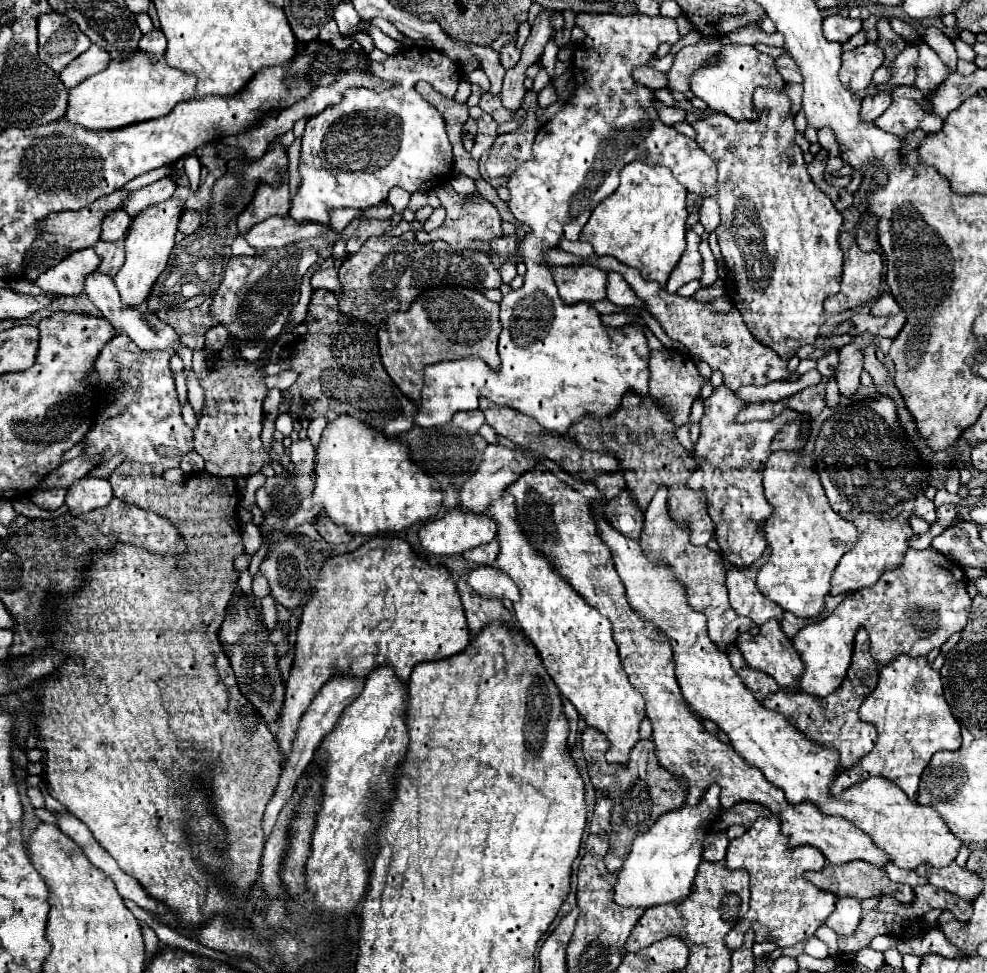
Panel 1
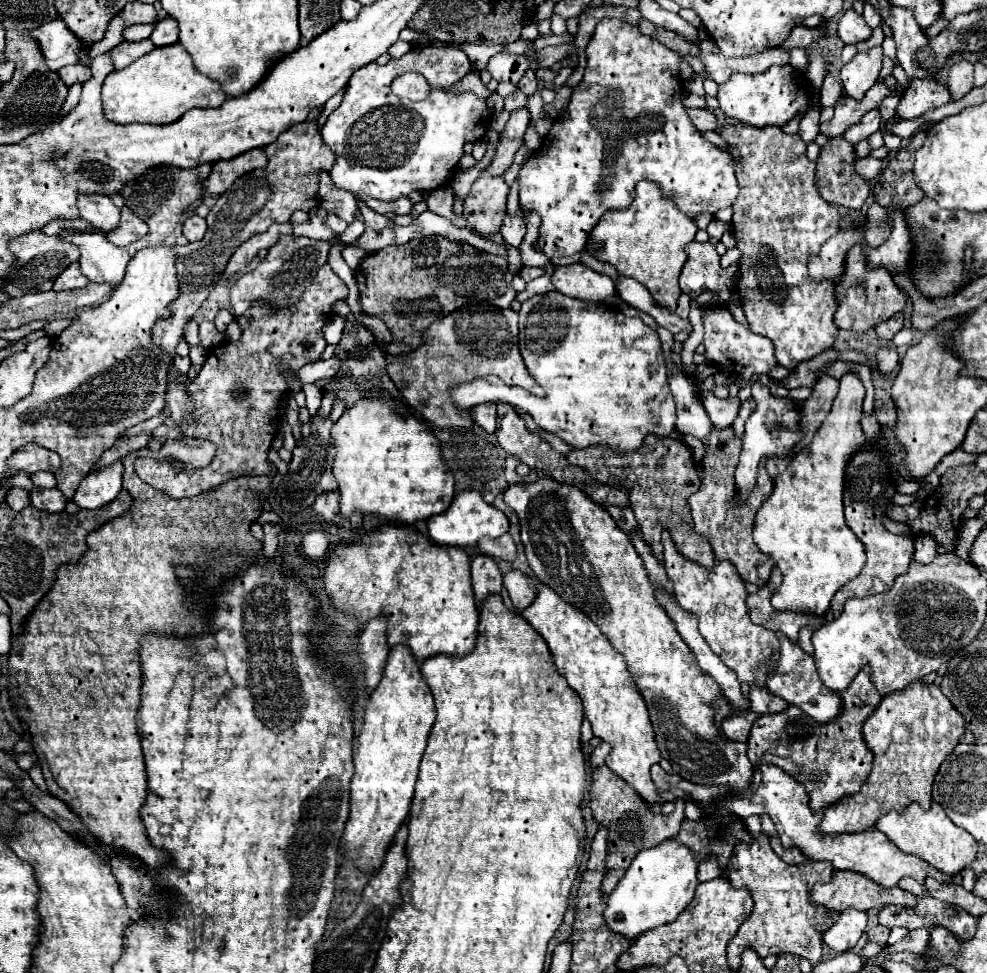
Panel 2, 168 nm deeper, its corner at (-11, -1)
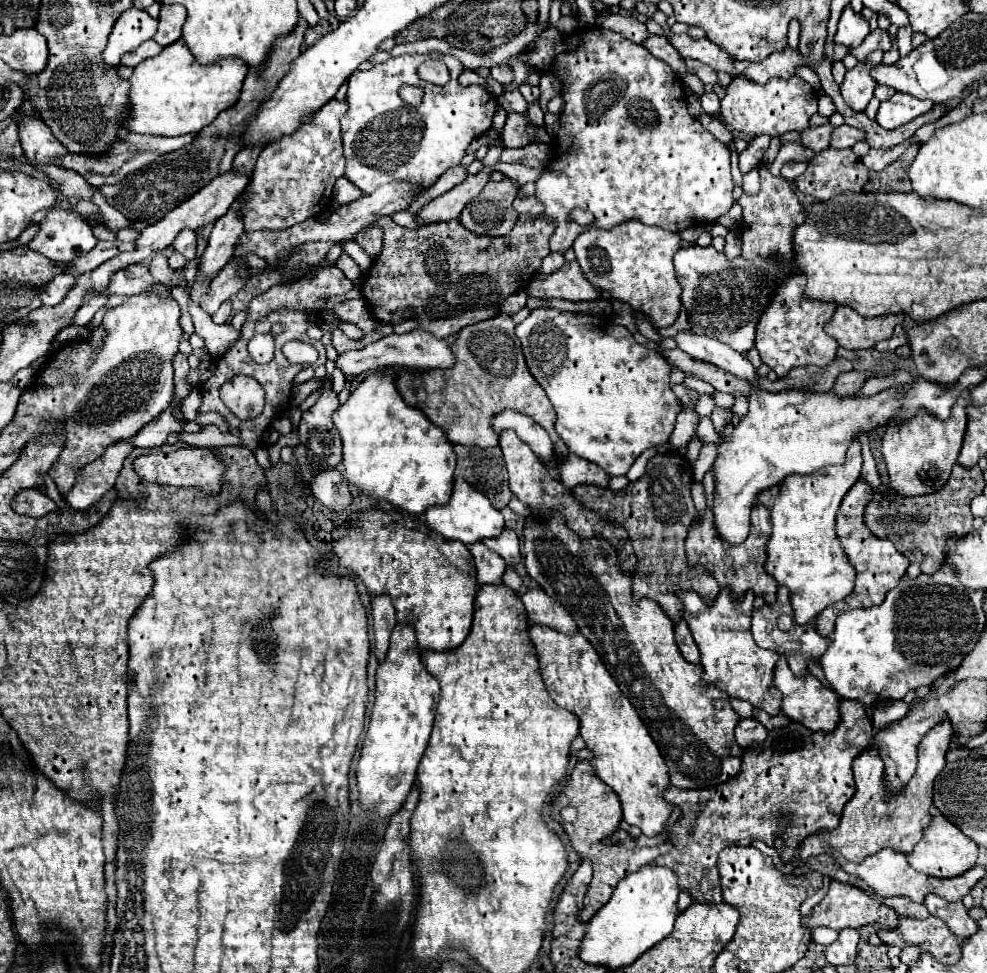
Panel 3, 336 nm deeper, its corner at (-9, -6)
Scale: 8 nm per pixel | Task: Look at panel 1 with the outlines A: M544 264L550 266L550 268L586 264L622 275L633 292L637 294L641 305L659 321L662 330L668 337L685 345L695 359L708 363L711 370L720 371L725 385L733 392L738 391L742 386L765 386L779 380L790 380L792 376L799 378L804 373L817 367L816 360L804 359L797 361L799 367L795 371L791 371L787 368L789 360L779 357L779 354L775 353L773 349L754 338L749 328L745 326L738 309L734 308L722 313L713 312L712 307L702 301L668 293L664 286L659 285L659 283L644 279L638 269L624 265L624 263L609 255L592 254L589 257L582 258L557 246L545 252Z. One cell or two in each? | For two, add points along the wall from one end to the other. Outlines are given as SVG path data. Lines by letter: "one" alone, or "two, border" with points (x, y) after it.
A: one

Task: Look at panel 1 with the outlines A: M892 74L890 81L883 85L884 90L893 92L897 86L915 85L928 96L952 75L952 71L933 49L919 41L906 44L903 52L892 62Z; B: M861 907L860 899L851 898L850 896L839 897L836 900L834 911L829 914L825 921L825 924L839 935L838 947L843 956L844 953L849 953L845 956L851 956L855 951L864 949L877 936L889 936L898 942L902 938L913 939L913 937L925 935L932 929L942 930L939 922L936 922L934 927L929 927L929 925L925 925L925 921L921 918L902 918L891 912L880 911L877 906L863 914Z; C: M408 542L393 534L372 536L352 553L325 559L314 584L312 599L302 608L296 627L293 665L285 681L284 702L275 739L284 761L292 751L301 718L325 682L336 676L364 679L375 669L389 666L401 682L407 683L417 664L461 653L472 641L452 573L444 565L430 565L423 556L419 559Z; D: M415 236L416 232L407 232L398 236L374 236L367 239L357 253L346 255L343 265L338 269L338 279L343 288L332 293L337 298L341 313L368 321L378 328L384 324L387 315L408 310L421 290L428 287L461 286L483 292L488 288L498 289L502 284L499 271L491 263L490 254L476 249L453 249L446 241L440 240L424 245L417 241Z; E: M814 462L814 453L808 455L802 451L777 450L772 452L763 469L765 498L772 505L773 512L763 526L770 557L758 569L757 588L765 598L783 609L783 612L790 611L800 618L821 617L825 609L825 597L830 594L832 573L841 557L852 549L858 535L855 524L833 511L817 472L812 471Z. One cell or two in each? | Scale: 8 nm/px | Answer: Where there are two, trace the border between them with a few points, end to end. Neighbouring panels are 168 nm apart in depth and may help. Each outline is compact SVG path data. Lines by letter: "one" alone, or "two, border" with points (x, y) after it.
A: two, border (918, 43), (916, 64), (914, 84)
B: two, border (863, 914), (859, 924), (851, 934), (839, 936)
C: one
D: one
E: one

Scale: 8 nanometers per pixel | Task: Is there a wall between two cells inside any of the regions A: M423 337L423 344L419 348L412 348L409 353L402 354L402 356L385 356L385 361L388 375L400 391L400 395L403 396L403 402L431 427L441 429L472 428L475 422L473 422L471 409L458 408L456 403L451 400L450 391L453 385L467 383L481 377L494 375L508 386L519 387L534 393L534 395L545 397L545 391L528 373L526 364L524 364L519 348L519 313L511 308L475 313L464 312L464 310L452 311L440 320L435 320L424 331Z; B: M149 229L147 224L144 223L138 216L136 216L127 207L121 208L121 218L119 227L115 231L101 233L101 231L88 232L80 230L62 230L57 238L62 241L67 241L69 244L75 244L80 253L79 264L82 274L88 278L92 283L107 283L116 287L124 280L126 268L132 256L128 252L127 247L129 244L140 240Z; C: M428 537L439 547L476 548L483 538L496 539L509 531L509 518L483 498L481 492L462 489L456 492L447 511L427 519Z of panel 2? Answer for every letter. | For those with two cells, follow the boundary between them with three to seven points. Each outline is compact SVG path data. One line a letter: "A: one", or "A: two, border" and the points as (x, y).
A: one
B: two, border (105, 233), (106, 238), (112, 243), (126, 247)
C: one

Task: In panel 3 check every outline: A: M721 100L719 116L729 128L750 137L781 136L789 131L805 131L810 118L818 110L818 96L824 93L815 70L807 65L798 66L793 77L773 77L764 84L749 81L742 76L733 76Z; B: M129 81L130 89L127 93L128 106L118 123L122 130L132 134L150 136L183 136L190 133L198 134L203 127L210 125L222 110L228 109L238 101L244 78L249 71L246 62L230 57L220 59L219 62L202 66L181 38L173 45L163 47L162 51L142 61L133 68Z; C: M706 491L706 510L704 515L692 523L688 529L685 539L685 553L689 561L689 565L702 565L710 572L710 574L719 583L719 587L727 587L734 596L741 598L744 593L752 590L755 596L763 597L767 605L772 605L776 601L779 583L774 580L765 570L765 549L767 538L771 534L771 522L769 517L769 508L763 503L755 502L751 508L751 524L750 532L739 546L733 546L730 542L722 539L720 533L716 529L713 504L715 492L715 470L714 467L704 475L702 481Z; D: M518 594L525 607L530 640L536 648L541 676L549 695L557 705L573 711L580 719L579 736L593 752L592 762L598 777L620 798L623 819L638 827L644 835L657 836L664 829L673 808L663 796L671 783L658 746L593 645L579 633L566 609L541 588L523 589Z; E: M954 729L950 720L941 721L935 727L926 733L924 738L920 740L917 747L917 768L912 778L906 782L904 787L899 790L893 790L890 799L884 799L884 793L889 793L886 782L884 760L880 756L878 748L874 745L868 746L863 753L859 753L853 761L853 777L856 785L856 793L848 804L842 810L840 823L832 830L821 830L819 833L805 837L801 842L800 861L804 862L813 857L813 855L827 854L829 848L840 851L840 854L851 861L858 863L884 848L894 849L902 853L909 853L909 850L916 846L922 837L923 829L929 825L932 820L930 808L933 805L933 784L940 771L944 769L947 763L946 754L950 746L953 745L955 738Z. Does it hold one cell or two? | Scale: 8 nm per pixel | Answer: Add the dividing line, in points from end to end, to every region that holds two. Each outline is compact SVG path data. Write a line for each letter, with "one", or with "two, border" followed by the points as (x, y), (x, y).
A: two, border (794, 74), (803, 79), (818, 95)
B: one
C: one
D: two, border (529, 624), (547, 624), (569, 633), (577, 630)
E: one

